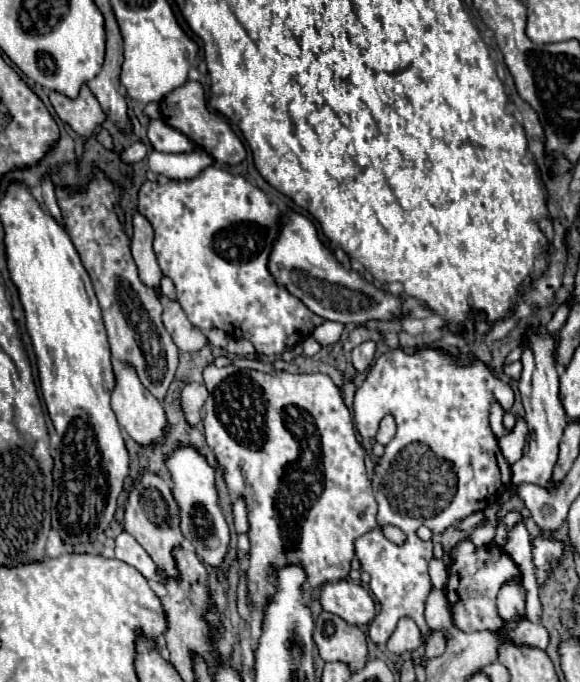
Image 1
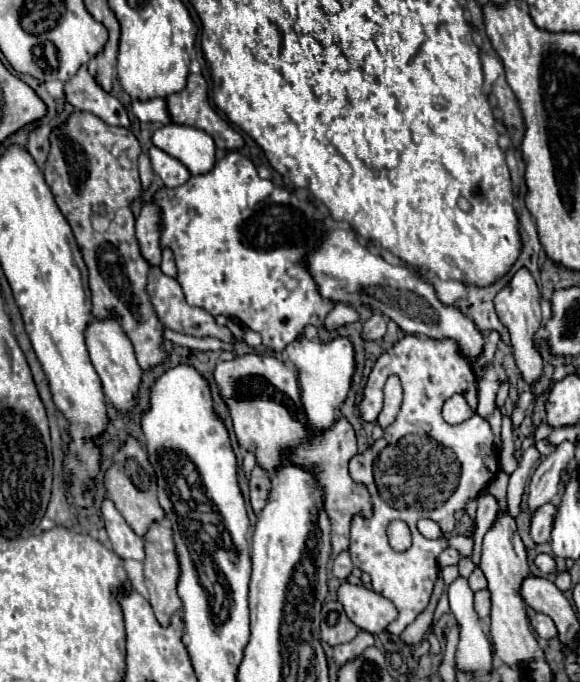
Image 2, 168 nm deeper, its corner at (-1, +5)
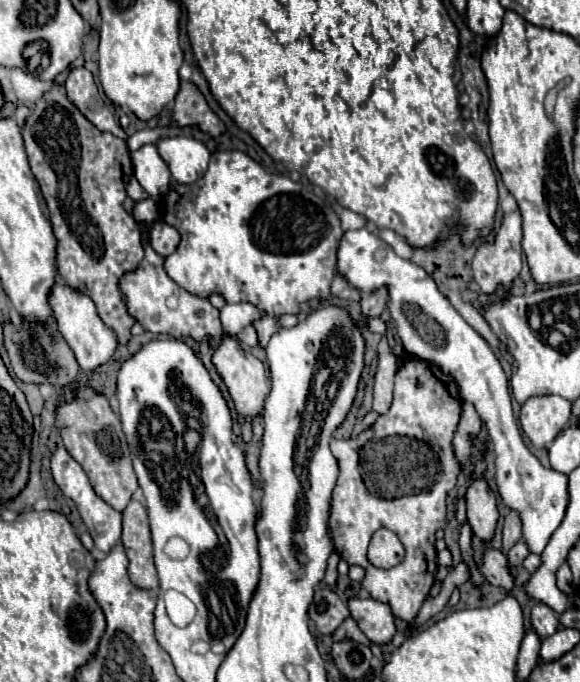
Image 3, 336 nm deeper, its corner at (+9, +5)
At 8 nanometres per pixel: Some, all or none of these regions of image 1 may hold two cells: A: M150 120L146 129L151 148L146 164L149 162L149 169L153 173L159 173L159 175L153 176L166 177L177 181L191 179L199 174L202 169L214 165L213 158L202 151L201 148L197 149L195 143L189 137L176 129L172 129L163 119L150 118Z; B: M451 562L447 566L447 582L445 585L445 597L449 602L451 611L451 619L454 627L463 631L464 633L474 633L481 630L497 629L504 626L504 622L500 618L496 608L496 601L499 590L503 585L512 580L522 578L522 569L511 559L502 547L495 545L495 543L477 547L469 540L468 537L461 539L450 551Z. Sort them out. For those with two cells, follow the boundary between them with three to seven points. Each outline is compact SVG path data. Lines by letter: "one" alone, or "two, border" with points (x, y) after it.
A: two, border (150, 149), (164, 152), (184, 152), (196, 149)
B: one

